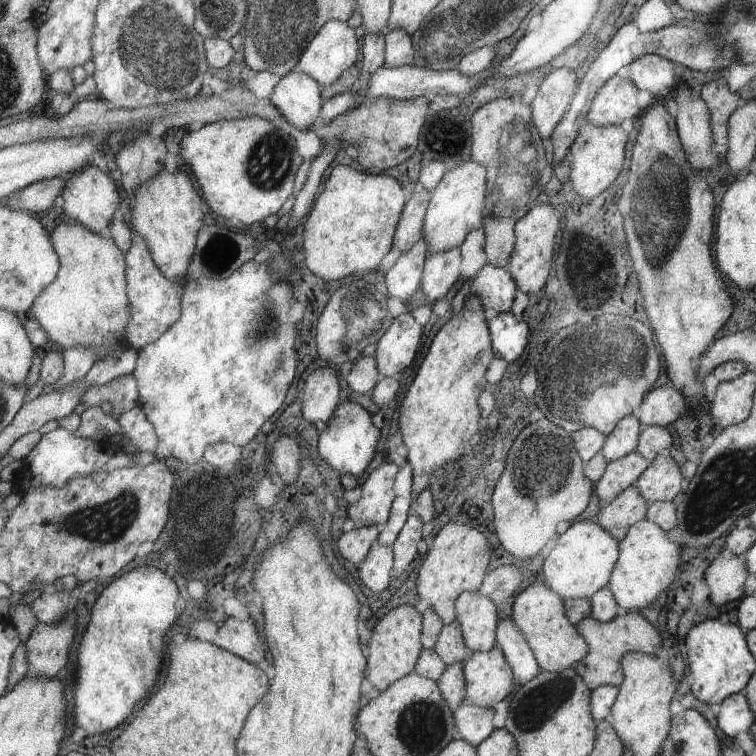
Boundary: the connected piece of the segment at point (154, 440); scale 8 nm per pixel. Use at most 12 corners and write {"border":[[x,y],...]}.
{"border":[[141,406],[121,416],[123,436],[155,454],[161,438]]}

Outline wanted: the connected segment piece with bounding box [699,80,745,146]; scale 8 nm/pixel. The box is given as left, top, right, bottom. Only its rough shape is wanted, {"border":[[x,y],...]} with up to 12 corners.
{"border":[[725,80],[705,84],[699,98],[709,110],[713,146],[729,142],[729,122],[745,102]]}

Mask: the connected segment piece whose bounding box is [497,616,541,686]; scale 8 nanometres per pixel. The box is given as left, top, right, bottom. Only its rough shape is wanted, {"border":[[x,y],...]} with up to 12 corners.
{"border":[[513,616],[499,622],[499,650],[523,686],[541,672]]}

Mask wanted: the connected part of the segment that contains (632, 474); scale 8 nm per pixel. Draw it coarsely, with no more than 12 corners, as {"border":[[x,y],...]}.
{"border":[[641,454],[609,462],[595,494],[613,502],[649,468]]}

